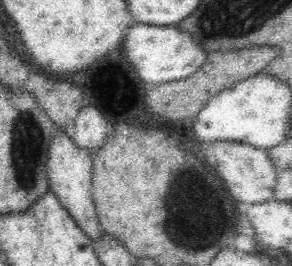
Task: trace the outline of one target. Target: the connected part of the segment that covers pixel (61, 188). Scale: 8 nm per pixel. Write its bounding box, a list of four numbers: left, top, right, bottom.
[47,132,103,242]

